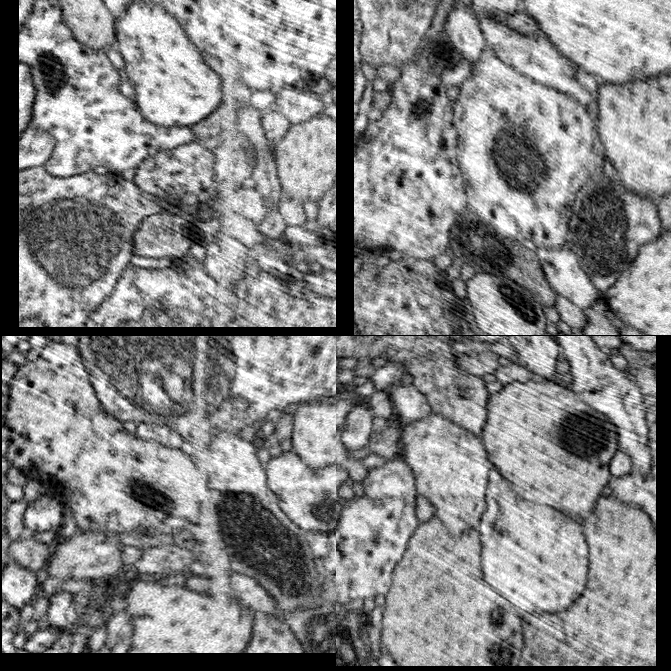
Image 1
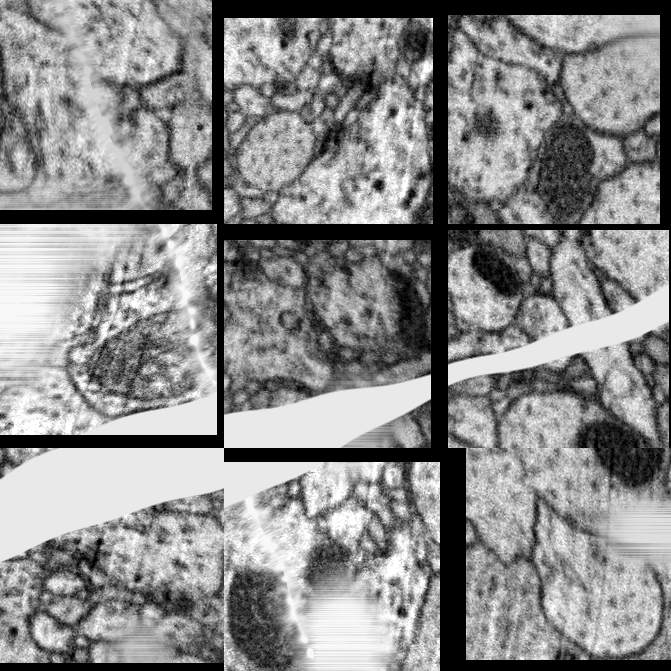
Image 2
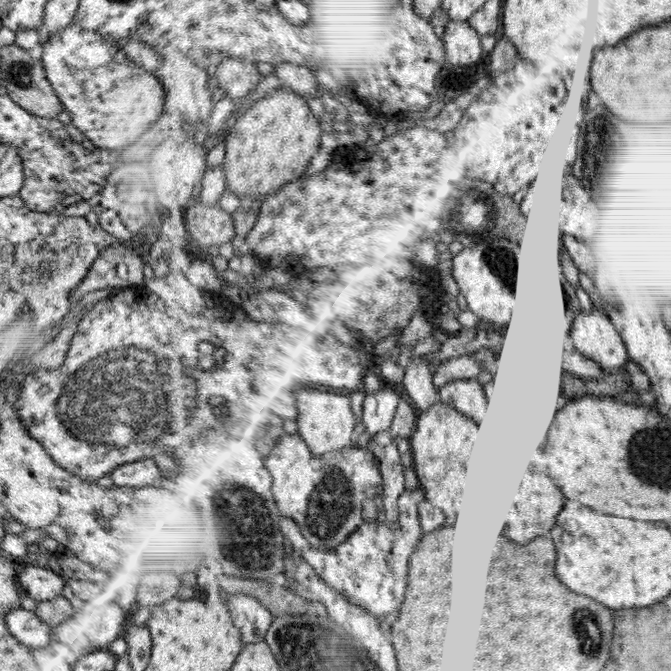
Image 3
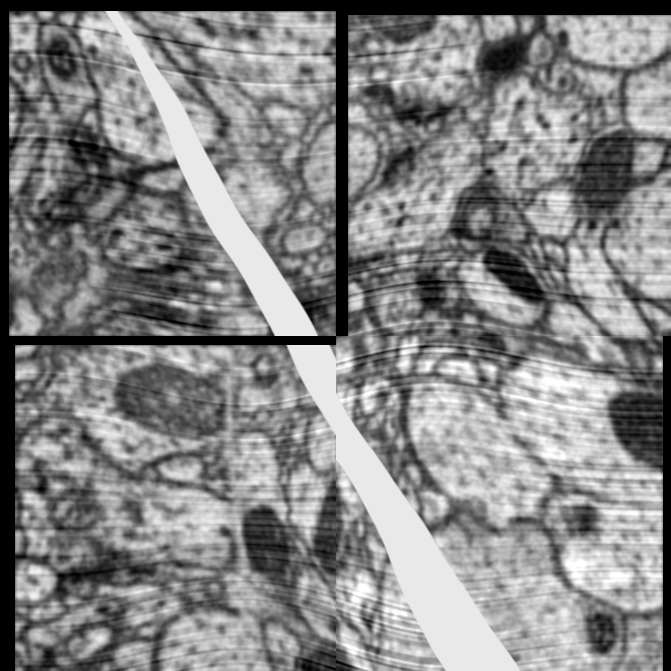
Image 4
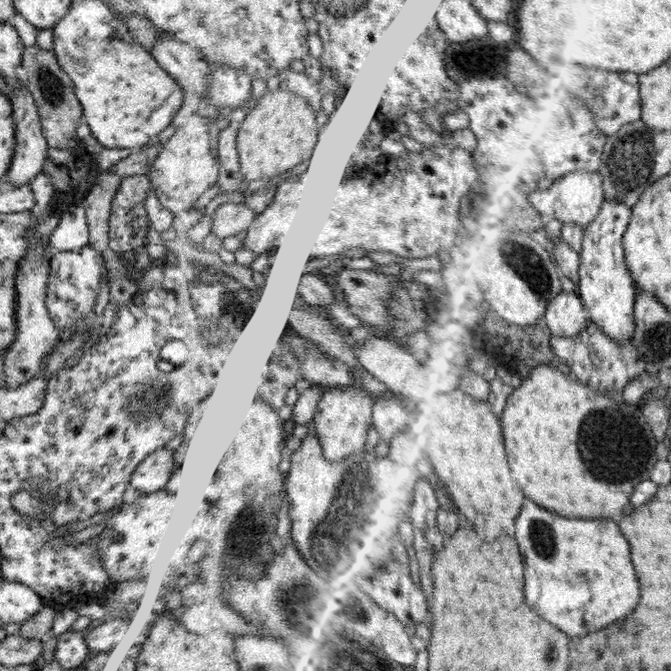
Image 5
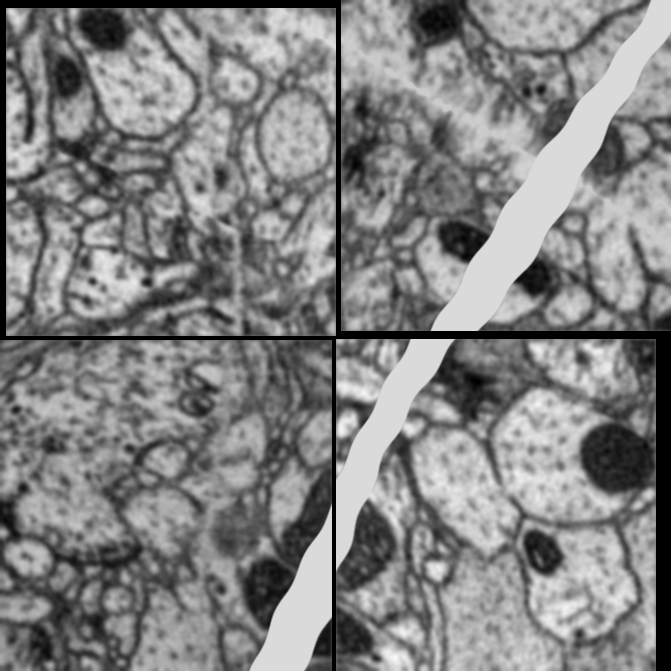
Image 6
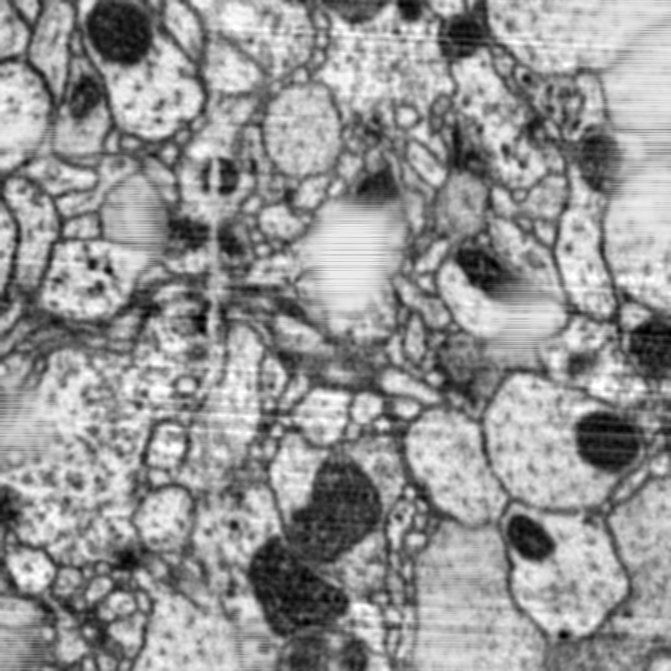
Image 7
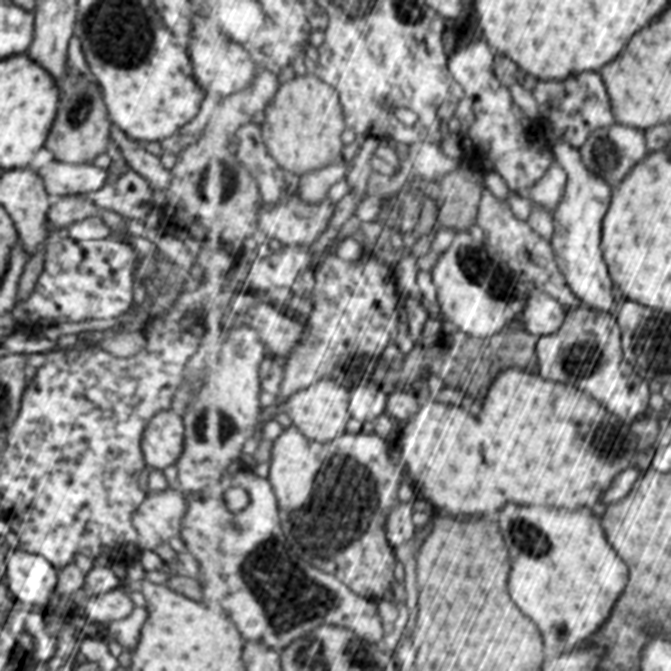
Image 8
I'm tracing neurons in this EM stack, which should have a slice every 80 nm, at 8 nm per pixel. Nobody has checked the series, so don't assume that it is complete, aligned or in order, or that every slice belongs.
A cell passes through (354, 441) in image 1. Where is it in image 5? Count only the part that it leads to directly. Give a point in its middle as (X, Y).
(390, 417)

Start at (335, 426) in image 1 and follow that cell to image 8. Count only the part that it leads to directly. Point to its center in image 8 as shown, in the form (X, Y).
(322, 412)

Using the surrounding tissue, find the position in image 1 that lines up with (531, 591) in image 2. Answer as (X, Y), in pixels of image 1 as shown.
(472, 553)

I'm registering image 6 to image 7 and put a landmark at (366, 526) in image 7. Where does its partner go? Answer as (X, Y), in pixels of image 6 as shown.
(383, 555)

